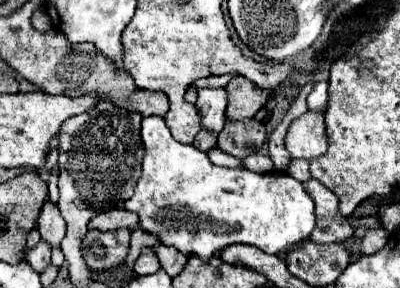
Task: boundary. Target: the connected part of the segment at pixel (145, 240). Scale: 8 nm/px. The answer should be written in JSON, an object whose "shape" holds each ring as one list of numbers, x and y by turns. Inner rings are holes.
{"shape":[[140,229,132,231,132,239,130,239,130,253,128,253,128,257,126,257,126,265,128,265,128,267,132,267,132,265,134,265,134,261,138,259,138,255,142,253,142,249,144,249,144,247,152,247,156,241,158,241,158,239,156,239,154,235,146,233,146,231,140,231]]}

